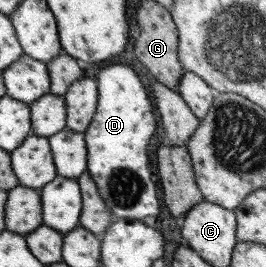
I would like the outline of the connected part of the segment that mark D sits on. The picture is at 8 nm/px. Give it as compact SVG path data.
M128 65L102 69L96 75L95 84L95 111L84 131L86 171L116 220L141 221L144 217L156 216L160 205L154 173L146 155L148 139L154 135L155 128L153 105L138 76Z

